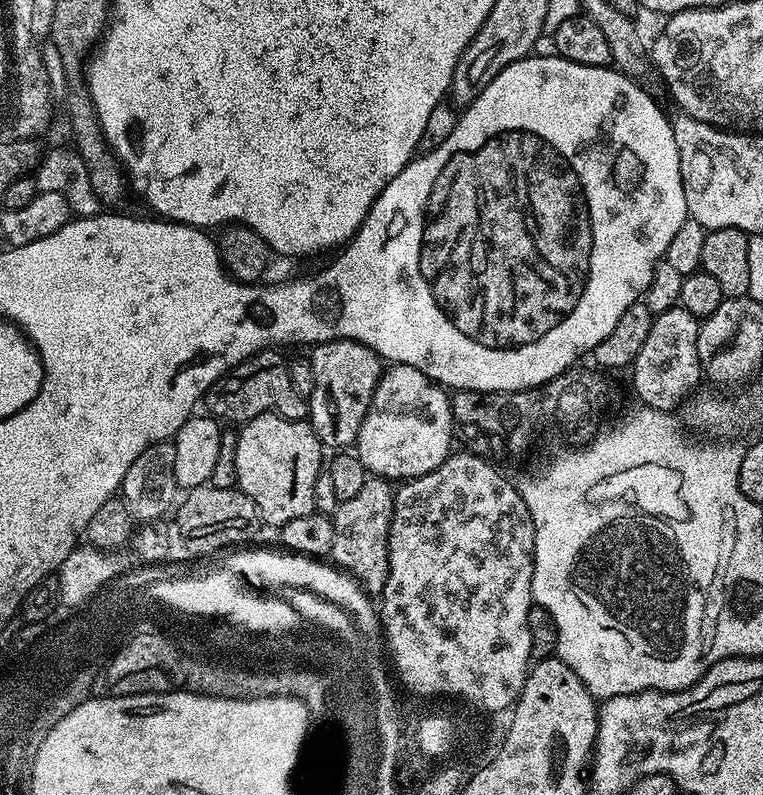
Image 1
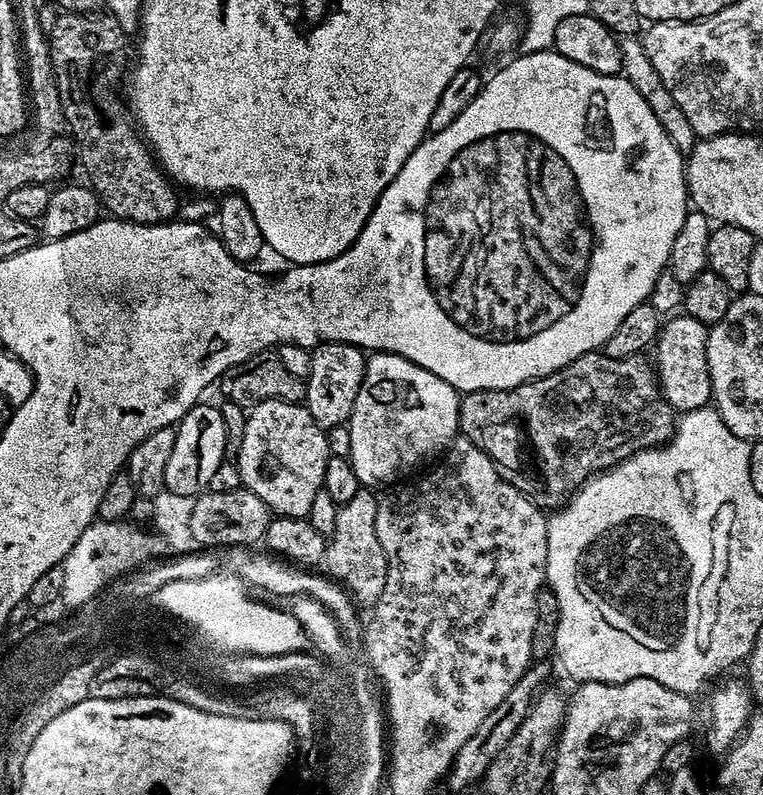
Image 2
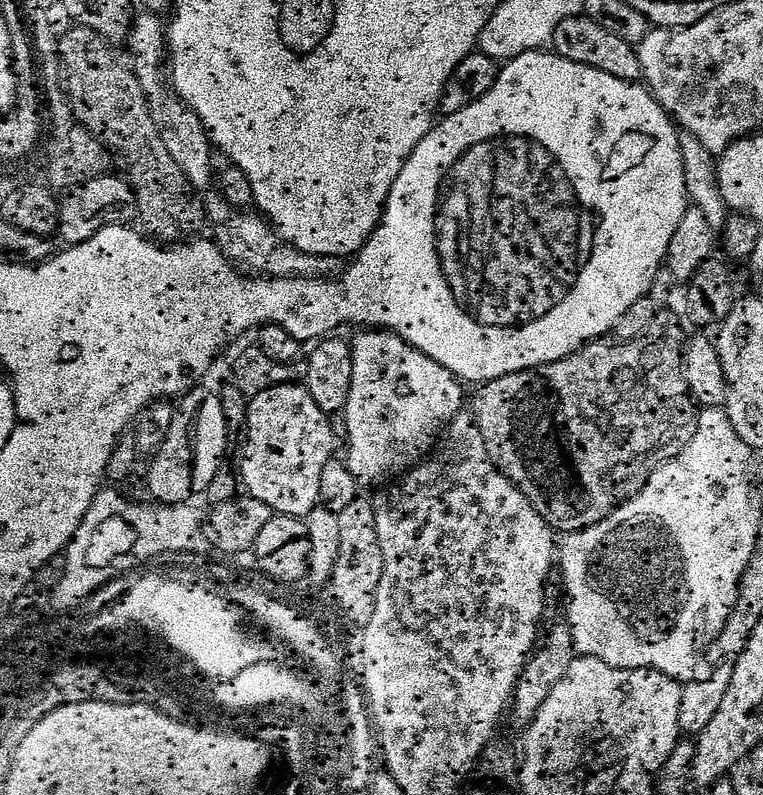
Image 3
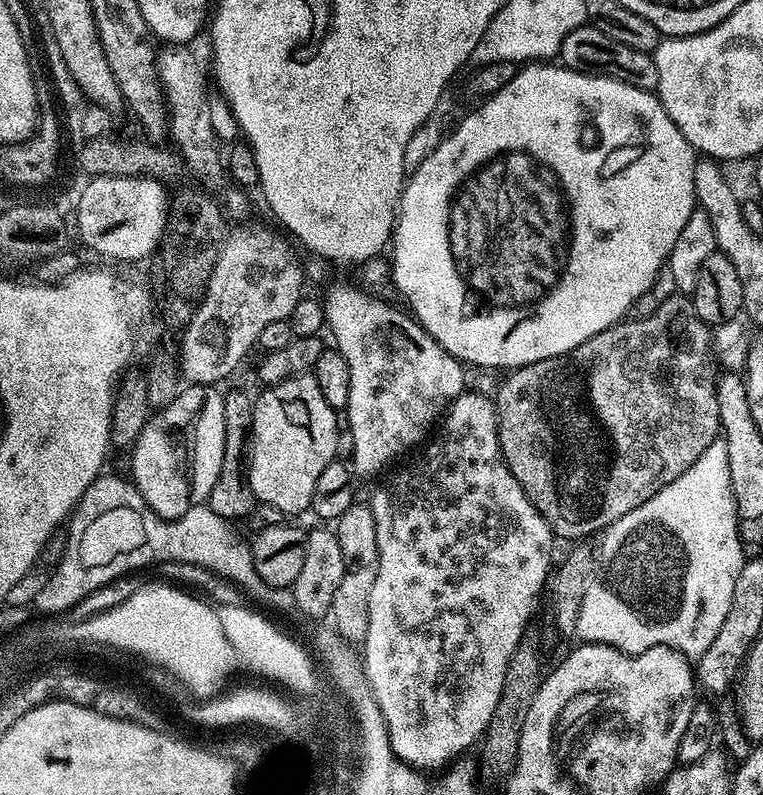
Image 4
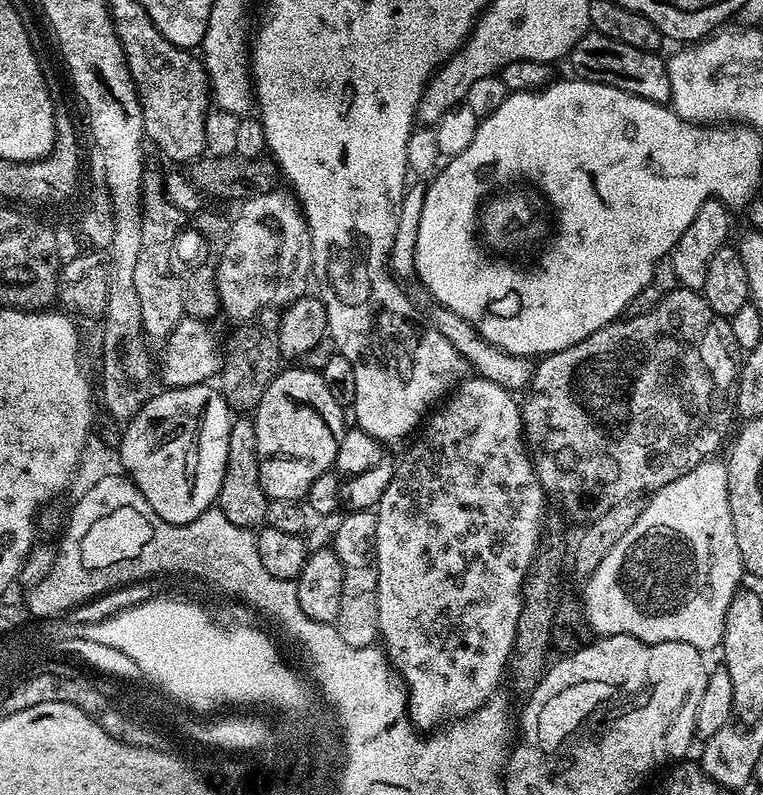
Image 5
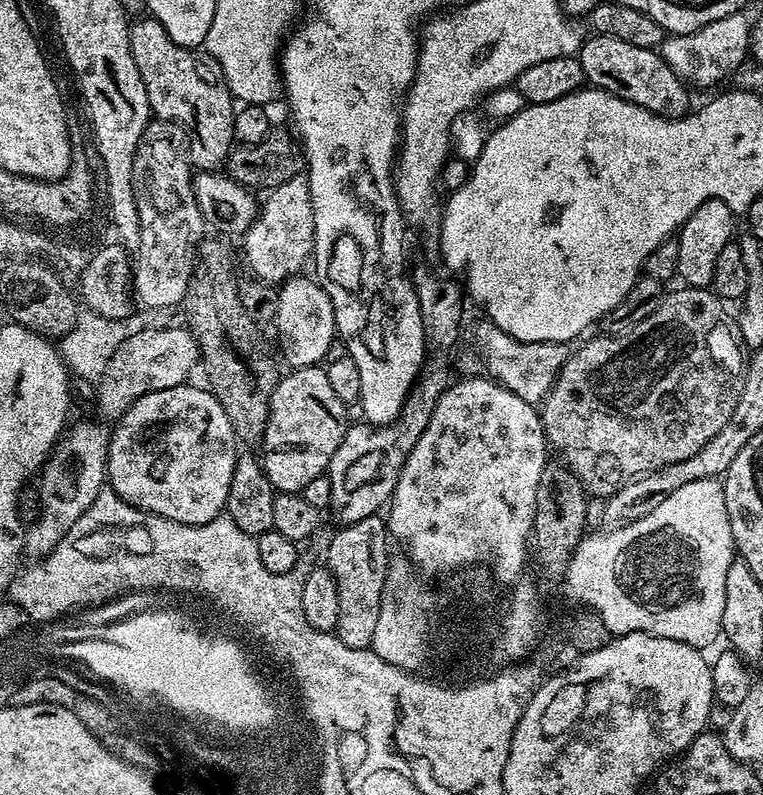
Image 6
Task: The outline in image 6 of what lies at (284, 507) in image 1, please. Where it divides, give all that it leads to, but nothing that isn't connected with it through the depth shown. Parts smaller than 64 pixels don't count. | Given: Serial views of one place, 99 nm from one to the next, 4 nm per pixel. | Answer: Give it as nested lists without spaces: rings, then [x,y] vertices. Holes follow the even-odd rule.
[[[323,367],[297,368],[287,374],[279,377],[270,402],[262,463],[277,493],[300,494],[306,482],[327,473],[330,458],[334,458],[334,450],[338,450],[350,420],[344,417],[346,406],[334,394]]]

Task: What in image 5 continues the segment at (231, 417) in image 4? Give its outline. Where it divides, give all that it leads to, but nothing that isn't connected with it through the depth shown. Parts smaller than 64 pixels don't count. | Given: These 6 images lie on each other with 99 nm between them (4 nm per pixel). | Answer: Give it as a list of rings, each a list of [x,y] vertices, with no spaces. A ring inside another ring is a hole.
[[[240,414],[232,421],[226,470],[222,474],[222,486],[216,499],[220,513],[234,526],[256,530],[268,519],[269,498],[260,481],[260,459],[256,453],[256,421],[251,415]]]

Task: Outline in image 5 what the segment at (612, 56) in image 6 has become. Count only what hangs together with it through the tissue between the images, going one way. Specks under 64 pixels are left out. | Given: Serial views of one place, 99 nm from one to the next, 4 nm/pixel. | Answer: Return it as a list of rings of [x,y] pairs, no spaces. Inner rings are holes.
[[[594,31],[584,33],[570,53],[572,68],[581,80],[589,80],[595,84],[614,86],[623,92],[634,94],[638,98],[646,98],[655,104],[667,105],[672,99],[670,74],[663,55],[634,50],[634,46],[625,46],[623,42],[614,42],[614,38],[606,38],[606,34]]]

